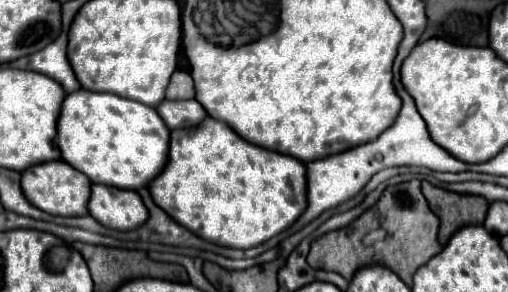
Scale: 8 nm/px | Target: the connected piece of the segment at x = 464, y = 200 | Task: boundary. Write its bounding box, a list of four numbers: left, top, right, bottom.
[422,181,488,229]

